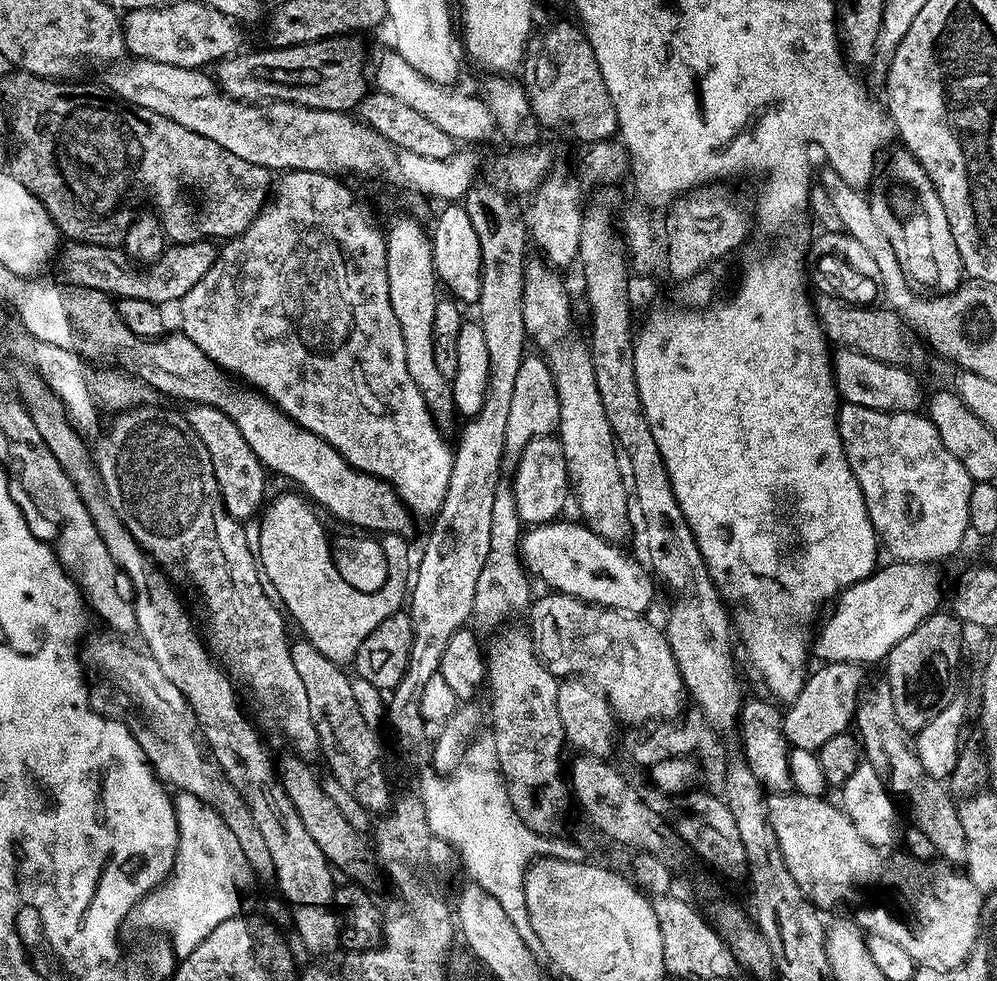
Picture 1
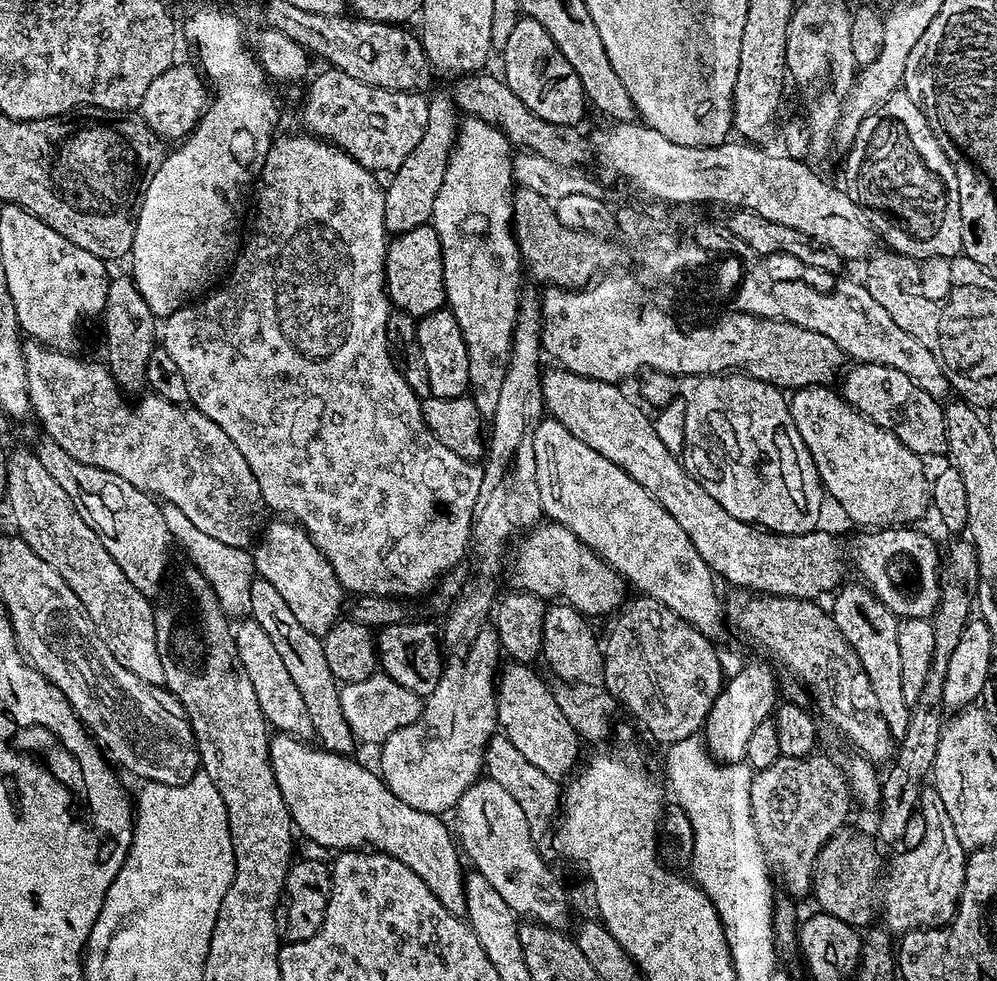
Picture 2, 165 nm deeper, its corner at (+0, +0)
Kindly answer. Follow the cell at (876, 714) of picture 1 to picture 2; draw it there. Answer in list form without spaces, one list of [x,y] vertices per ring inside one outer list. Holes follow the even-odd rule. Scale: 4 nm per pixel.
[[[845,583],[835,593],[834,599],[836,601],[833,602],[832,608],[830,607],[830,615],[840,633],[846,638],[846,642],[850,642],[854,654],[858,654],[860,671],[864,672],[866,678],[870,680],[870,686],[874,690],[874,698],[878,700],[878,710],[882,714],[882,718],[886,720],[889,733],[893,737],[902,738],[908,732],[910,705],[902,694],[902,654],[898,654],[898,630],[896,629],[898,617],[872,593],[872,589],[867,584],[855,583]]]

